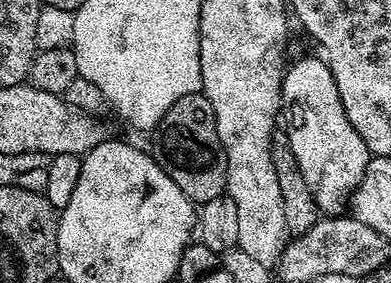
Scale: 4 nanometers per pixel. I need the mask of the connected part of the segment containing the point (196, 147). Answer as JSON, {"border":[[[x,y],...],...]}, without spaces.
{"border":[[[203,93],[179,97],[179,101],[163,113],[151,135],[153,159],[194,205],[215,201],[215,197],[226,194],[227,157],[215,129],[215,109],[211,109],[211,101],[207,101]]]}

